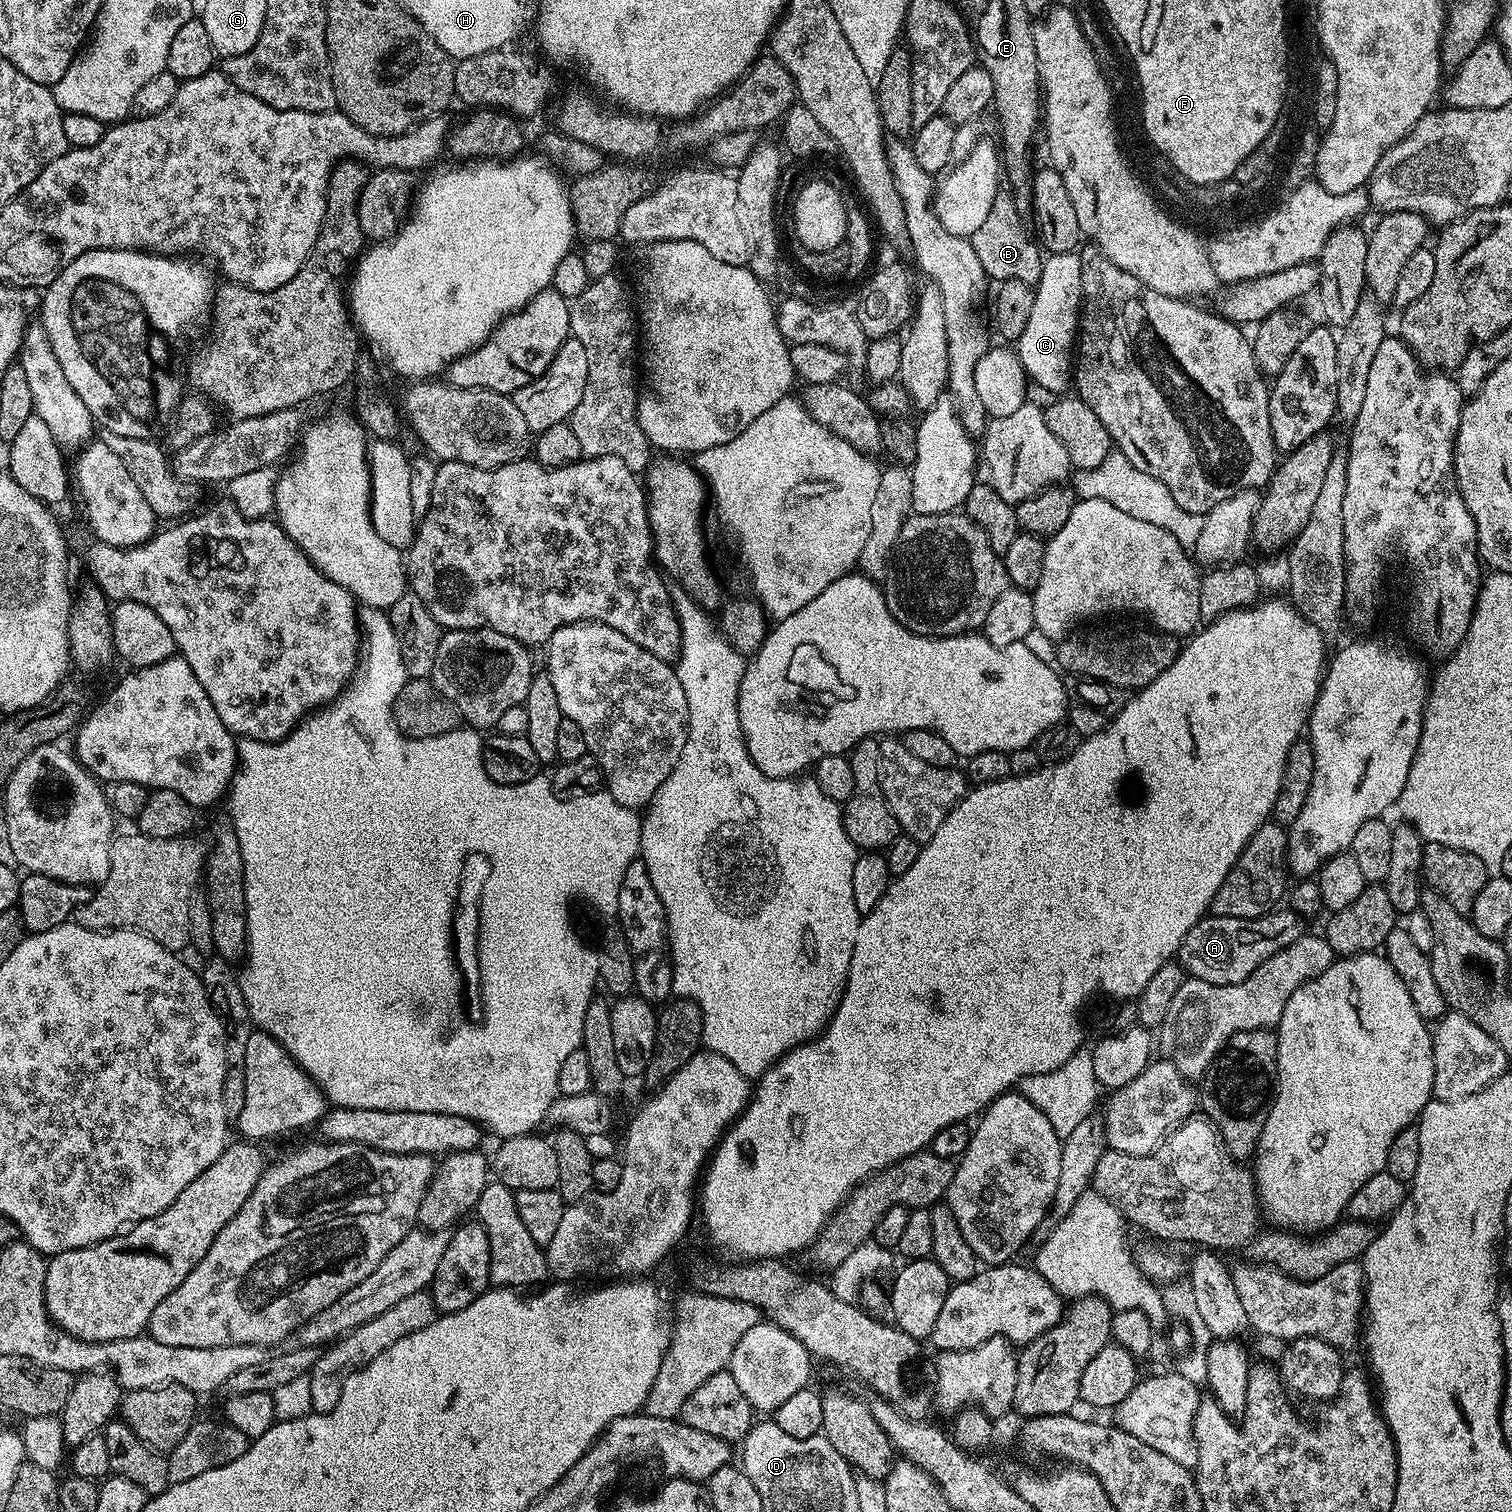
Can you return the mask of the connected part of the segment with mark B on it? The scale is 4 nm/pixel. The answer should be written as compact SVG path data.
M1000 190L991 203L987 219L970 237L974 254L978 254L978 262L982 262L982 270L993 281L1017 280L1033 286L1039 282L1045 257L1029 225L1028 228L1024 225L1024 220L1025 213L1018 210L1015 195L1011 191Z

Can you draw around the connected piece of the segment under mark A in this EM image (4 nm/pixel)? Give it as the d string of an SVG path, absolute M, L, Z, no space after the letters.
M1270 910L1254 919L1226 918L1205 915L1187 932L1177 952L1179 965L1191 979L1210 982L1211 985L1234 985L1244 981L1278 950L1286 950L1305 935L1305 921L1291 910Z

